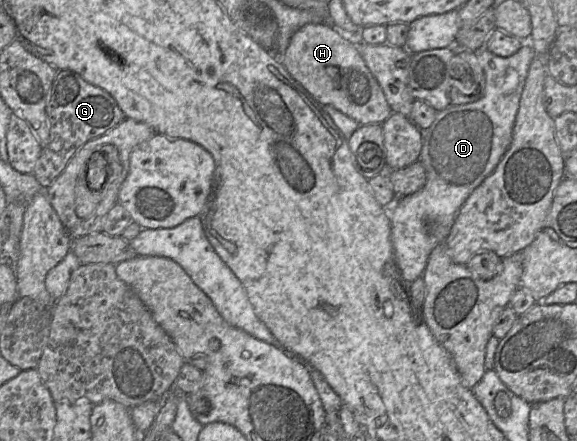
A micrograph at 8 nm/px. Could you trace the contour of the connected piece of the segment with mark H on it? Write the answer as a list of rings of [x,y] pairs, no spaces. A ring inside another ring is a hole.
[[[310,23],[298,29],[290,38],[282,55],[282,64],[290,76],[317,102],[329,105],[360,125],[382,124],[392,113],[382,88],[367,67],[358,45],[350,42],[338,29],[328,23]]]

